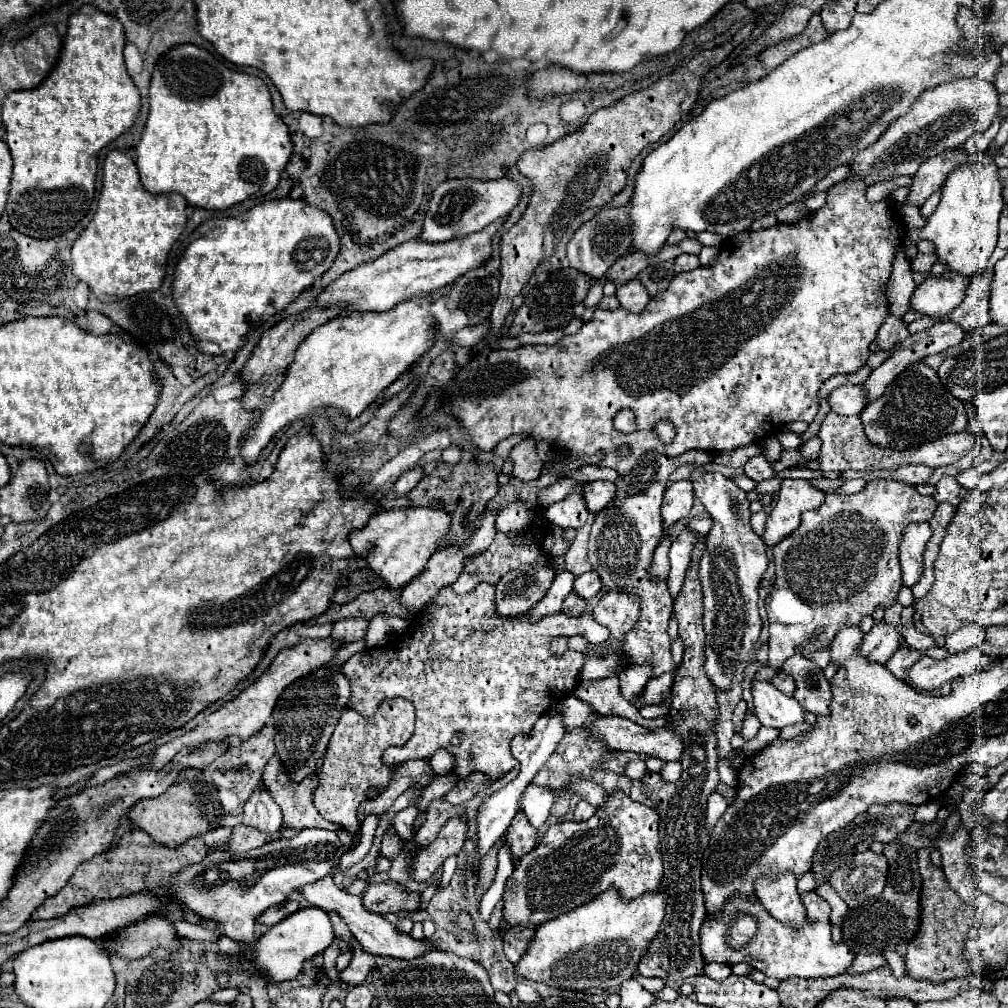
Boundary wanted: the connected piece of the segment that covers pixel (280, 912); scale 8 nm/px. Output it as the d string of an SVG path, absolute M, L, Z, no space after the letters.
M290 899L290 901L284 901L282 905L274 905L274 907L266 909L266 911L258 917L258 921L260 921L260 923L266 923L268 927L272 927L274 923L286 919L290 913L294 913L294 911L298 911L298 909L300 909L298 901L292 901L292 899Z

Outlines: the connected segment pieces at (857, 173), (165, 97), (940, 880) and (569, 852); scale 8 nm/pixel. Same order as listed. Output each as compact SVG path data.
M976 77L956 79L946 85L926 89L926 93L922 93L922 97L914 101L908 113L888 125L878 141L868 145L866 149L860 149L852 163L848 163L848 179L862 179L866 185L874 185L880 181L890 181L898 175L912 177L924 161L936 157L938 153L958 149L970 135L986 131L996 111L998 91L992 83Z
M176 45L158 59L150 81L150 111L140 143L136 167L142 185L150 193L180 193L190 205L202 209L228 209L248 197L260 197L276 189L292 155L288 127L272 109L266 83L248 73L230 71L222 61L198 45Z
M918 849L918 865L922 875L922 921L920 921L920 933L916 939L908 945L906 953L906 969L908 977L916 981L930 981L930 983L944 983L950 979L966 977L972 973L970 963L966 961L964 953L964 941L972 929L974 923L980 921L980 913L968 907L958 899L958 895L950 889L942 869L934 867L930 863L930 849Z
M616 789L608 793L604 805L596 809L594 817L582 823L560 821L550 825L550 829L540 839L540 843L530 853L520 857L518 865L514 867L512 875L504 885L502 919L506 923L506 931L518 929L522 925L536 927L544 921L550 921L562 913L576 909L578 905L592 901L594 897L602 895L610 887L614 887L622 899L630 901L646 891L648 893L656 891L660 887L660 881L662 881L662 857L660 857L658 811L632 801L628 795L624 795L624 791Z

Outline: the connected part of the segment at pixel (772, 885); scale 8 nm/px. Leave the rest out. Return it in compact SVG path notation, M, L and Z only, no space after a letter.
M784 873L774 881L760 879L756 883L756 891L762 895L762 903L766 905L768 913L784 925L798 929L798 925L806 921L806 911L796 893L796 879L792 873Z

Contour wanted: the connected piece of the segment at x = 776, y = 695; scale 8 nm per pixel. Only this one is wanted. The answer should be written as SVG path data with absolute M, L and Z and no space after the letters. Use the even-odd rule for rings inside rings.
M758 681L752 687L756 717L764 727L782 729L794 723L806 723L806 711L794 697L782 695L770 681Z

